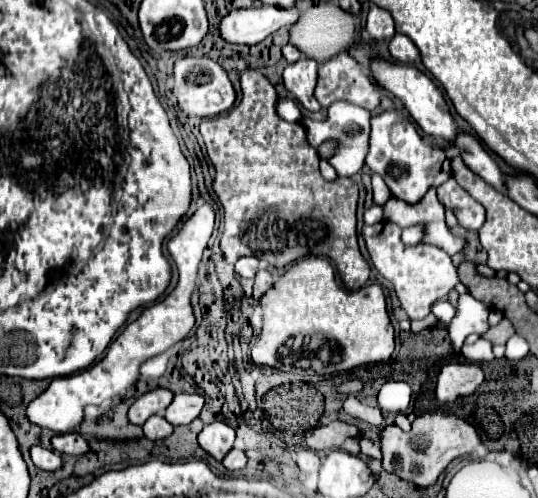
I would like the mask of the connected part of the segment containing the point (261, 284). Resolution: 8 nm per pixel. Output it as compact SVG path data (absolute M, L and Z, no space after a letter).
M259 269L257 277L255 277L255 287L253 287L253 299L261 299L263 293L273 285L273 277L267 269Z

